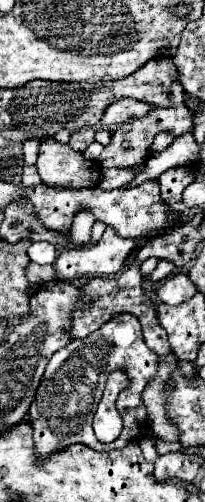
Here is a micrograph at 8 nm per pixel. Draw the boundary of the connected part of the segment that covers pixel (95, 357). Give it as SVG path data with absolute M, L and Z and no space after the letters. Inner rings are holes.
M115 314L87 338L73 340L65 348L55 352L47 364L35 400L29 408L29 422L33 426L33 440L35 440L35 456L39 460L45 460L49 454L67 448L71 444L85 444L93 450L115 450L135 440L145 430L147 412L141 402L141 392L151 380L151 376L157 372L157 358L159 356L147 348L141 324L133 314ZM115 370L123 370L131 378L131 386L123 390L115 402L115 408L123 418L123 432L115 442L103 444L95 438L91 422L105 388L105 380Z

